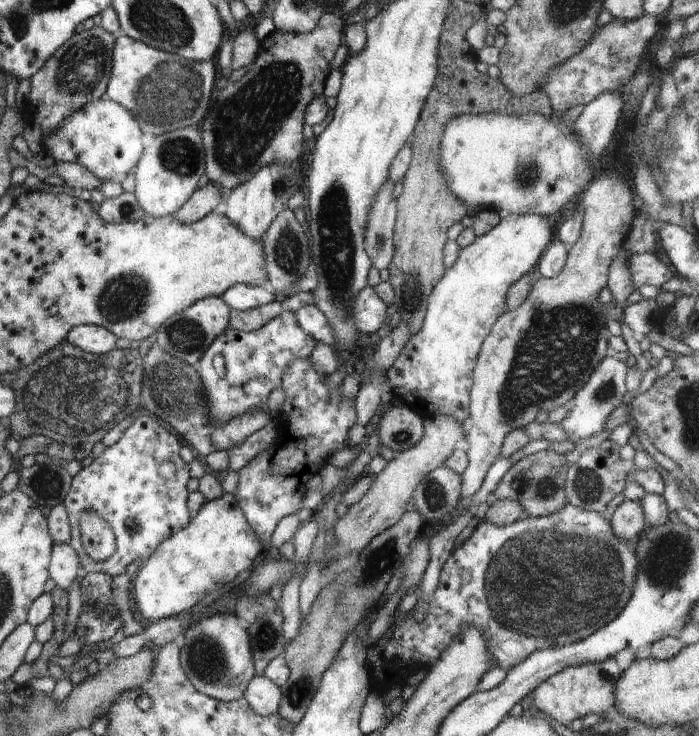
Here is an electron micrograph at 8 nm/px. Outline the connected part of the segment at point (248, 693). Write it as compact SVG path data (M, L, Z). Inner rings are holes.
M263 674L254 675L243 696L256 714L270 716L277 714L281 706L281 688Z

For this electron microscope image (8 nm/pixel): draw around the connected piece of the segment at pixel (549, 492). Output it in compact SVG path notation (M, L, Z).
M551 447L518 460L498 483L494 496L498 499L518 500L532 517L545 517L559 511L566 502L565 480L570 463L566 455L556 453Z

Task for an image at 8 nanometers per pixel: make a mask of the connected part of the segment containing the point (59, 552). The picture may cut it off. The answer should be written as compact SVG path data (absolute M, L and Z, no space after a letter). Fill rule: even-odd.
M70 543L53 544L48 570L49 578L54 580L56 587L62 587L68 592L77 574L80 574L80 566L77 552Z

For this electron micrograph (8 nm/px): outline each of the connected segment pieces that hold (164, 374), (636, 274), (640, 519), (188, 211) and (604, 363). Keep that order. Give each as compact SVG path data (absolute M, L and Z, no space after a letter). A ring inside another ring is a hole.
M156 342L143 358L144 370L141 380L141 410L168 424L176 434L180 434L196 450L196 455L203 458L208 454L208 444L216 451L229 451L241 445L251 434L264 428L273 418L269 413L258 408L243 412L219 425L213 423L210 401L206 396L205 386L201 381L198 366L192 366L167 353Z
M632 253L627 258L627 265L636 289L644 284L660 289L664 282L672 278L672 268L667 268L654 254Z
M631 499L617 506L609 521L616 536L625 541L640 536L648 527L641 504Z
M214 183L198 187L174 214L177 219L193 223L211 213L222 200L223 190Z
M608 355L604 357L600 364L594 369L588 382L573 396L567 407L568 414L561 422L563 429L567 432L568 439L574 444L588 440L590 436L596 436L602 430L605 430L605 424L611 412L622 405L622 397L626 394L625 376L628 367L624 361L615 356Z

